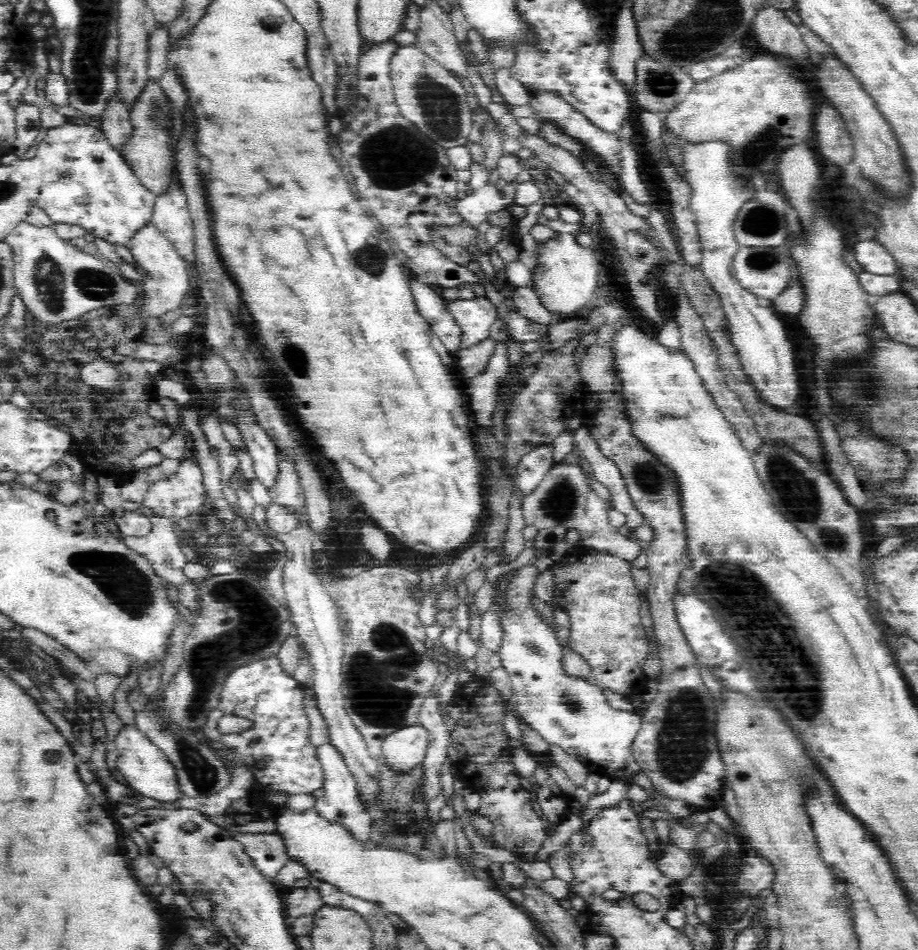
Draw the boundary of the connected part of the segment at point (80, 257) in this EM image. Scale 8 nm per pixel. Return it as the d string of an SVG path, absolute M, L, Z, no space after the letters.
M20 220L10 230L5 241L14 251L14 282L17 292L23 299L27 310L31 310L38 320L41 318L42 322L50 322L50 324L68 322L88 310L104 308L112 304L130 304L131 307L139 294L137 286L123 277L114 262L92 256L86 249L79 249L73 242L58 237L53 225L38 227L25 220Z

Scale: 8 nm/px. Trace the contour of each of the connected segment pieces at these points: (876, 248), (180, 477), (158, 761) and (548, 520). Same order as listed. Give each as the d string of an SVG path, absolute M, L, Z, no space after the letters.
M875 240L858 242L854 248L854 255L866 272L876 275L896 275L894 257Z
M194 457L181 458L178 463L178 470L170 476L164 476L153 485L148 487L142 506L148 509L152 516L164 517L180 521L191 514L205 514L211 503L207 499L207 493L202 482L202 473L198 462Z
M124 726L121 735L116 740L116 748L119 752L117 768L127 779L128 786L143 796L154 798L163 803L173 802L178 804L180 799L189 797L179 786L177 768L170 762L170 757L154 744L149 736L136 726Z
M557 463L540 486L523 498L523 517L527 526L536 529L550 529L562 526L565 529L577 529L587 546L592 550L606 550L610 556L619 557L633 563L643 553L642 544L622 536L610 525L608 511L602 499L590 487L585 470L578 464L574 466Z

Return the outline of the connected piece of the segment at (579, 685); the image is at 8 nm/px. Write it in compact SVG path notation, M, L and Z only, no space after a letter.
M535 563L528 564L527 566L520 566L520 568L514 568L514 570L510 571L512 576L508 578L508 584L506 584L506 590L504 590L504 592L497 591L496 585L499 580L498 578L493 586L496 592L493 603L500 606L500 611L496 611L496 613L498 613L498 621L500 621L500 627L502 627L502 642L499 646L498 653L501 657L502 667L506 669L506 673L510 676L510 684L514 694L512 698L513 704L515 705L515 715L521 720L524 720L524 722L542 736L542 738L545 738L552 745L558 745L568 754L571 754L572 758L576 759L576 761L585 764L586 768L588 768L591 773L594 772L594 774L597 775L597 778L607 776L612 781L620 780L620 778L634 778L634 776L638 776L638 774L642 772L642 767L634 760L630 746L632 740L634 740L634 736L638 734L638 730L642 724L642 717L640 714L636 713L636 710L618 710L618 708L614 708L614 706L606 699L602 686L594 686L594 684L590 684L590 682L584 680L584 678L576 678L576 676L568 676L568 674L566 674L566 670L564 670L564 648L562 648L562 644L560 644L560 640L558 640L558 636L556 636L554 626L552 626L552 624L548 622L548 618L544 618L544 616L534 608L534 604L532 604L532 600L536 600L534 590L536 590L536 580L538 580L540 573L541 572L538 570Z

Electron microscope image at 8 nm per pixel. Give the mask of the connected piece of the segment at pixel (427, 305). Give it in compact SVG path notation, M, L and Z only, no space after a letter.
M409 279L409 287L413 292L415 303L421 315L430 324L429 330L438 336L452 356L457 356L463 334L454 316L448 312L448 300L435 293L430 285Z

